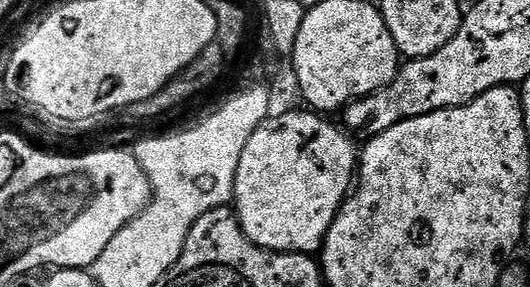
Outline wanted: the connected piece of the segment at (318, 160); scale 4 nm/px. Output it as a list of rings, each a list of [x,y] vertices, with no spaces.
[[[311,110],[288,111],[285,115],[273,114],[265,119],[264,124],[252,134],[250,141],[246,141],[246,149],[242,149],[242,157],[238,161],[236,170],[236,194],[234,196],[234,210],[236,218],[240,221],[240,228],[244,231],[244,236],[262,249],[267,251],[290,251],[301,255],[315,256],[320,248],[324,246],[324,238],[334,221],[334,217],[340,212],[345,199],[348,198],[354,187],[354,180],[358,175],[358,147],[355,147],[353,136],[349,132],[336,127],[331,123],[331,118],[325,117],[320,113],[313,113]]]

